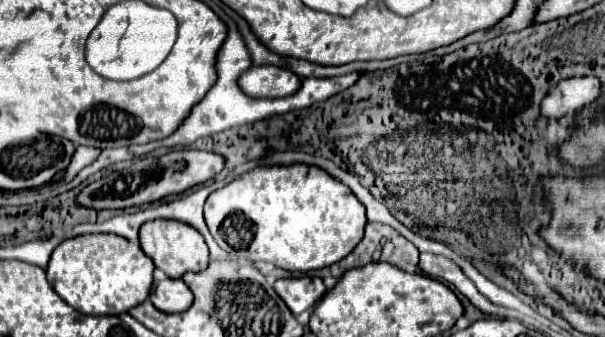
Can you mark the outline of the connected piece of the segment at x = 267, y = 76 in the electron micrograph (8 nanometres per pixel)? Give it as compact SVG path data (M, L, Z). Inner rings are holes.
M260 65L250 67L240 77L240 87L250 97L288 97L298 91L302 79L286 67L276 65Z

